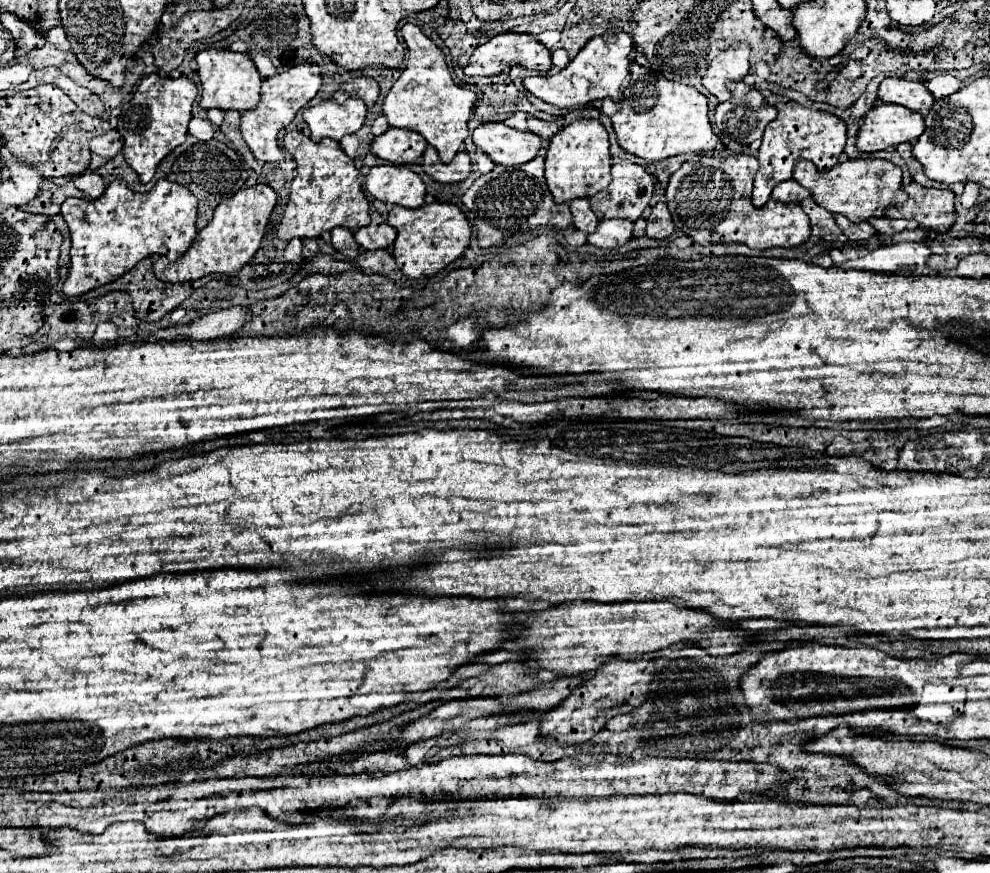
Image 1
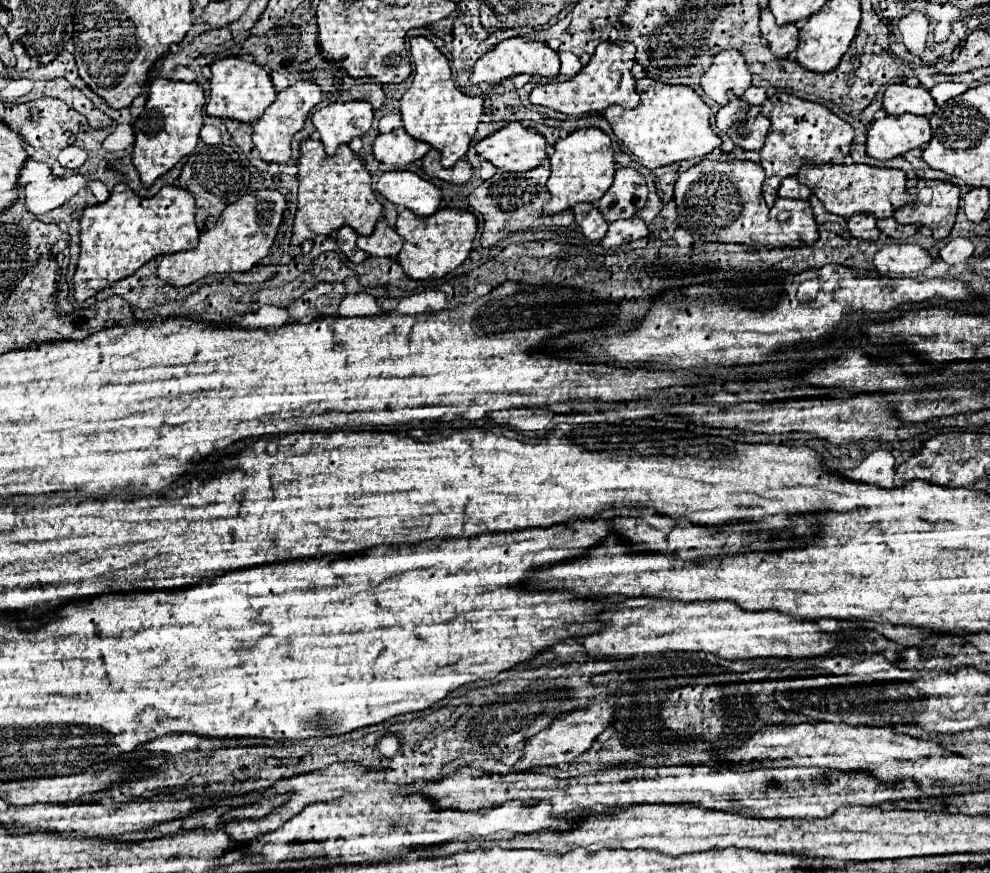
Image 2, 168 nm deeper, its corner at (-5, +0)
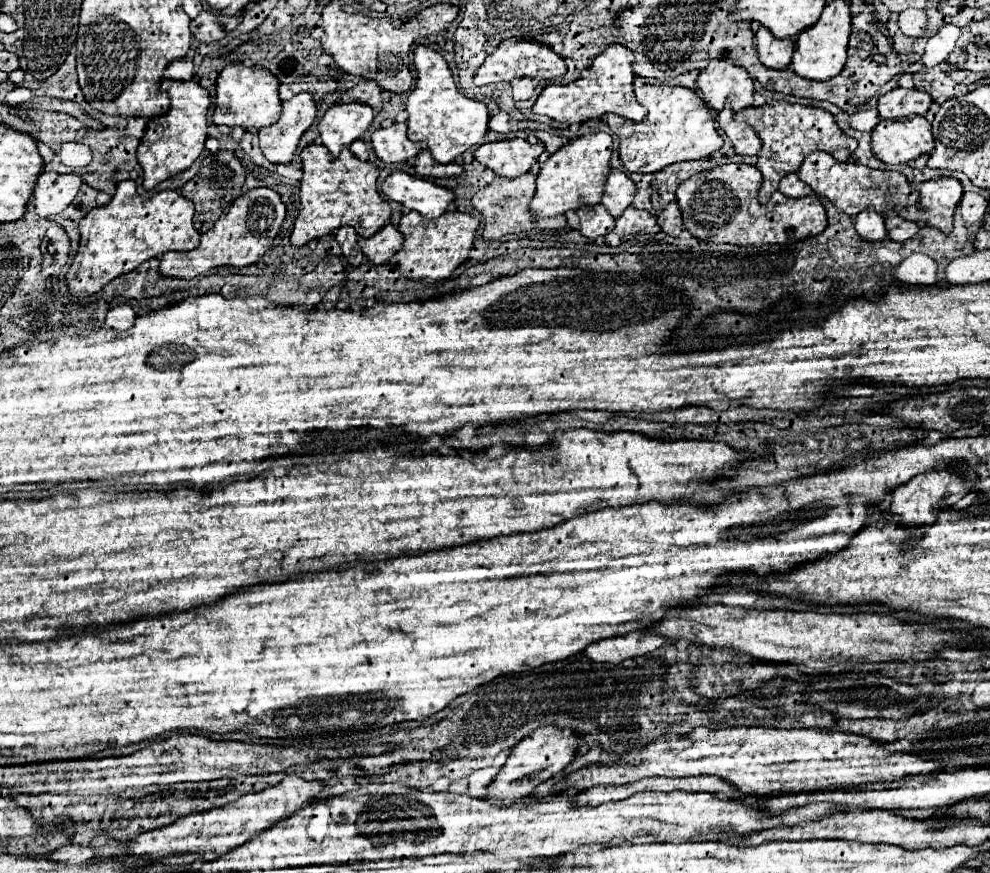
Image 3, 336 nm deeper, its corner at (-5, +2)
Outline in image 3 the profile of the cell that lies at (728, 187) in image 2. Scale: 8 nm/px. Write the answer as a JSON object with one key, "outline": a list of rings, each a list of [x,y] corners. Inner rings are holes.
{"outline":[[[729,163],[711,171],[701,171],[683,181],[677,189],[677,203],[683,213],[685,229],[711,243],[731,245],[765,245],[787,243],[815,237],[827,227],[827,211],[817,195],[789,199],[775,193],[771,201],[759,203],[757,193],[761,187],[761,171],[755,165]]]}

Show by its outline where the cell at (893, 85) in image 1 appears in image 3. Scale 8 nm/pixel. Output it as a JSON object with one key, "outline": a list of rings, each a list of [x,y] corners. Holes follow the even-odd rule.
{"outline":[[[897,87],[883,97],[879,97],[879,117],[881,119],[901,119],[911,115],[925,115],[929,105],[933,103],[931,95],[917,89]]]}

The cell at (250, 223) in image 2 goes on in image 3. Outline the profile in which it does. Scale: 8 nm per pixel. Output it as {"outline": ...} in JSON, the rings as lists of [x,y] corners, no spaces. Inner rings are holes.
{"outline":[[[249,189],[241,197],[237,197],[225,213],[217,219],[215,227],[201,235],[201,243],[197,249],[181,253],[181,251],[169,251],[163,255],[159,273],[163,277],[183,277],[193,279],[201,273],[207,273],[215,267],[247,267],[259,261],[259,257],[265,255],[265,251],[271,247],[275,235],[279,233],[279,227],[285,219],[285,205],[281,201],[281,195],[273,189]]]}

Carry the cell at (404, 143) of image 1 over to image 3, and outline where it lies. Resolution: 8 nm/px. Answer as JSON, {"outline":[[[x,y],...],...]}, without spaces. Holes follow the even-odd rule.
{"outline":[[[393,123],[391,127],[377,129],[371,135],[371,145],[373,145],[375,155],[385,163],[407,161],[423,149],[421,143],[409,141],[405,123]]]}

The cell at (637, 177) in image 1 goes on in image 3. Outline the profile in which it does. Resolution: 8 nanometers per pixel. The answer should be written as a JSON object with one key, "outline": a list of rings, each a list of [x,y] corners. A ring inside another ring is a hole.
{"outline":[[[611,171],[601,199],[605,209],[613,217],[619,217],[631,205],[633,197],[635,197],[635,183],[623,171]]]}

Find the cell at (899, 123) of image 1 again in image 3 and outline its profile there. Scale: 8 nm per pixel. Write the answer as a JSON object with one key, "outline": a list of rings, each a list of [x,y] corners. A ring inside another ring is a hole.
{"outline":[[[925,117],[881,121],[871,133],[871,147],[875,157],[887,165],[909,163],[935,147],[931,123]]]}

